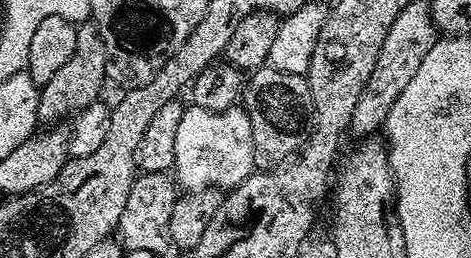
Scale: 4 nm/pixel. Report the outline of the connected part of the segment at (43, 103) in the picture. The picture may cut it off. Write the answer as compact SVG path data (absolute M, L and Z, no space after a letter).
M85 20L76 28L78 44L74 48L74 56L66 60L63 68L58 68L40 89L37 119L44 124L54 124L57 118L79 113L90 104L99 101L104 82L108 78L108 53L102 36L91 21Z

